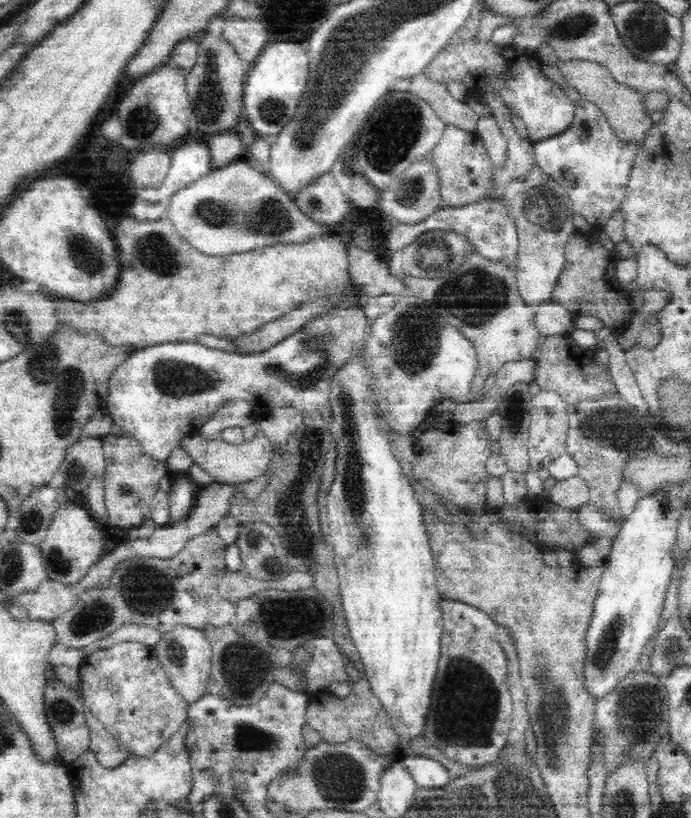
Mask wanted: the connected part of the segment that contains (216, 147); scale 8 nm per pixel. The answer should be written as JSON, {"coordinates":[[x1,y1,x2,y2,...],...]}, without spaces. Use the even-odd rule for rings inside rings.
{"coordinates":[[234,128,222,130,220,134,212,134,208,140,214,166,224,166,245,158,244,143]]}

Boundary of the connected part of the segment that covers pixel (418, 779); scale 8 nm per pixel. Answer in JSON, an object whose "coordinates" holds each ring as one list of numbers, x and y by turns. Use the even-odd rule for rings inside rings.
{"coordinates":[[402,754,400,765,418,789,436,788,449,779,446,769,440,763,426,757]]}

